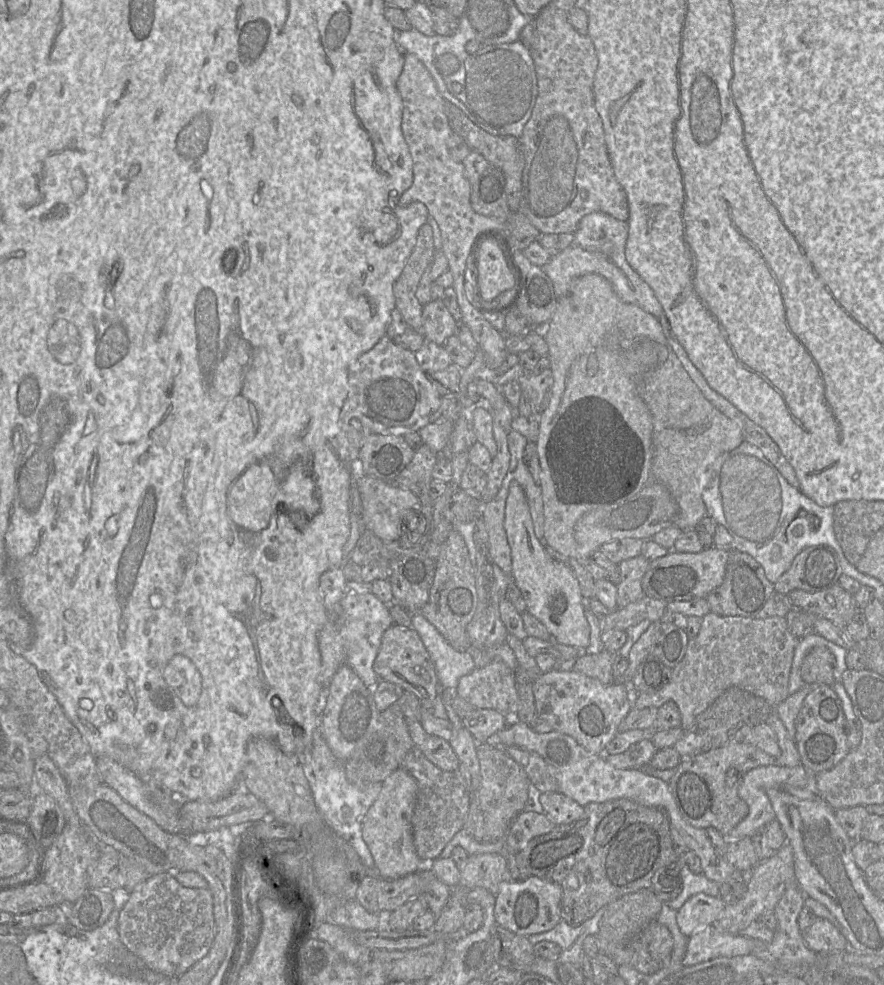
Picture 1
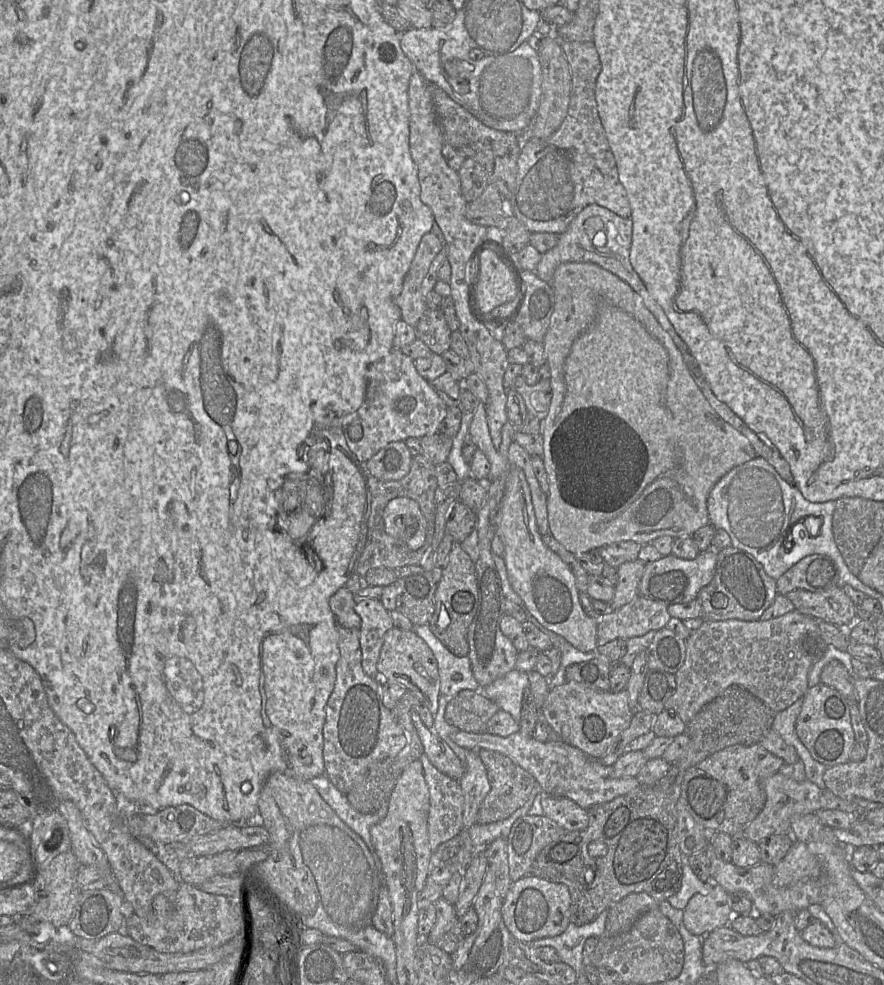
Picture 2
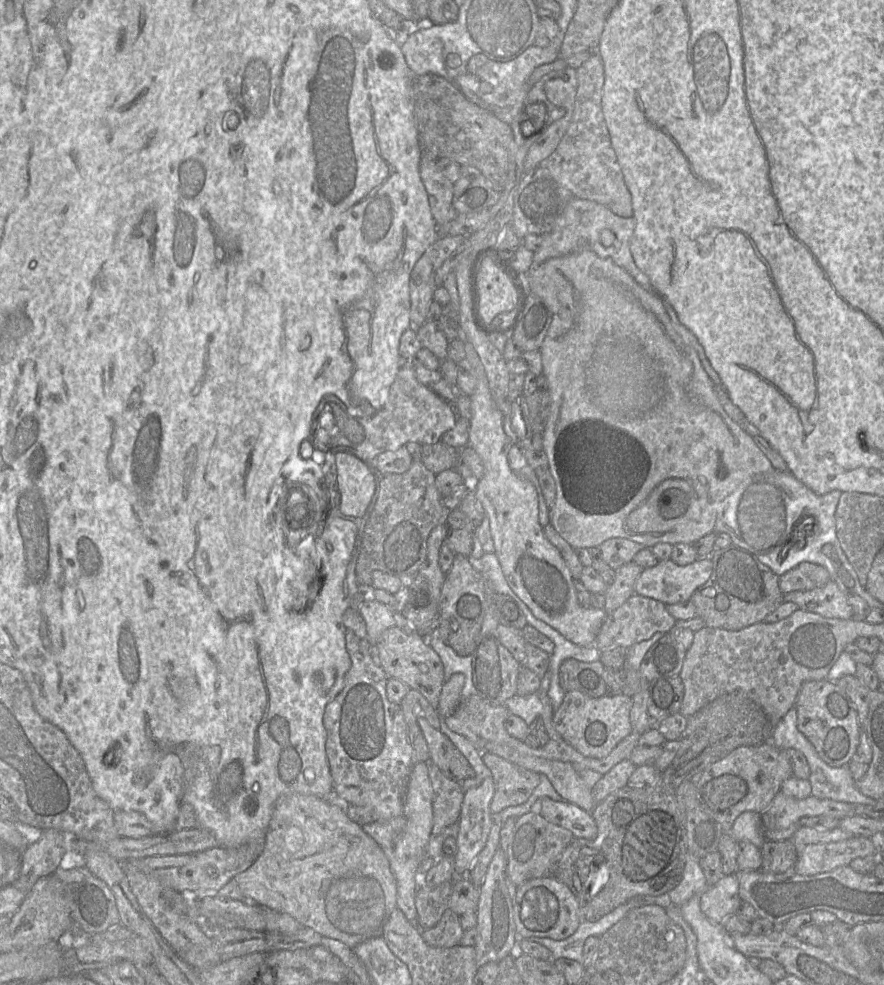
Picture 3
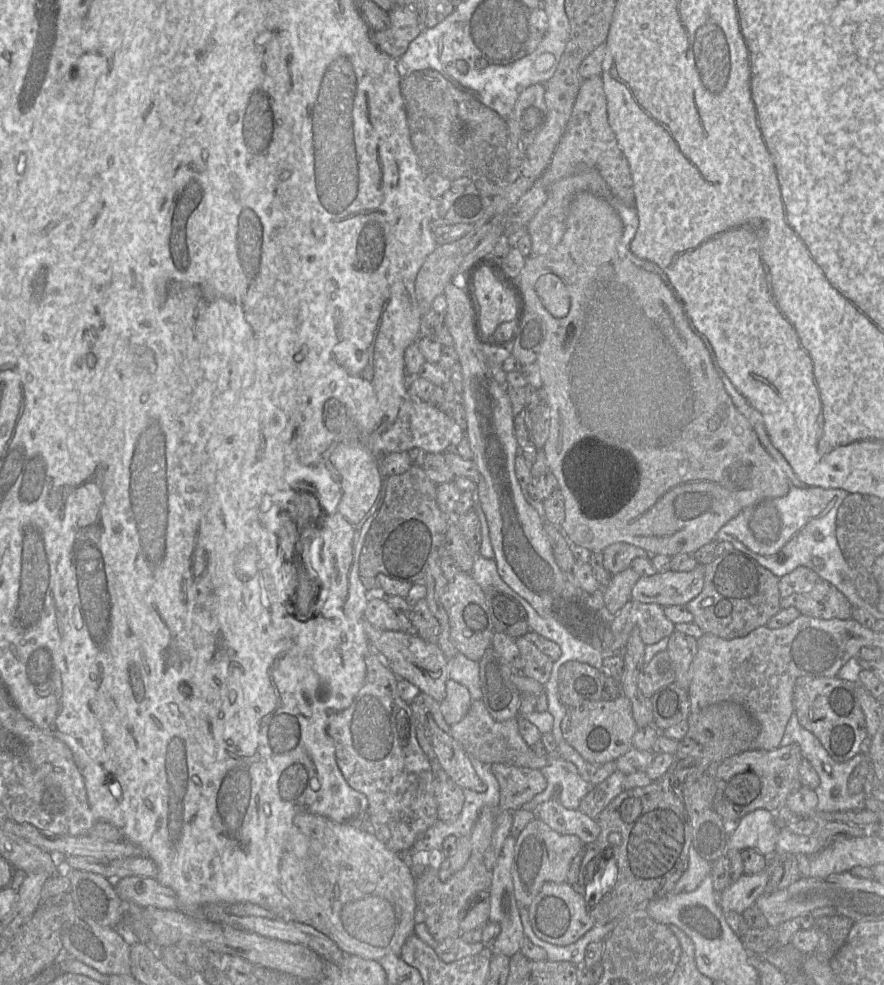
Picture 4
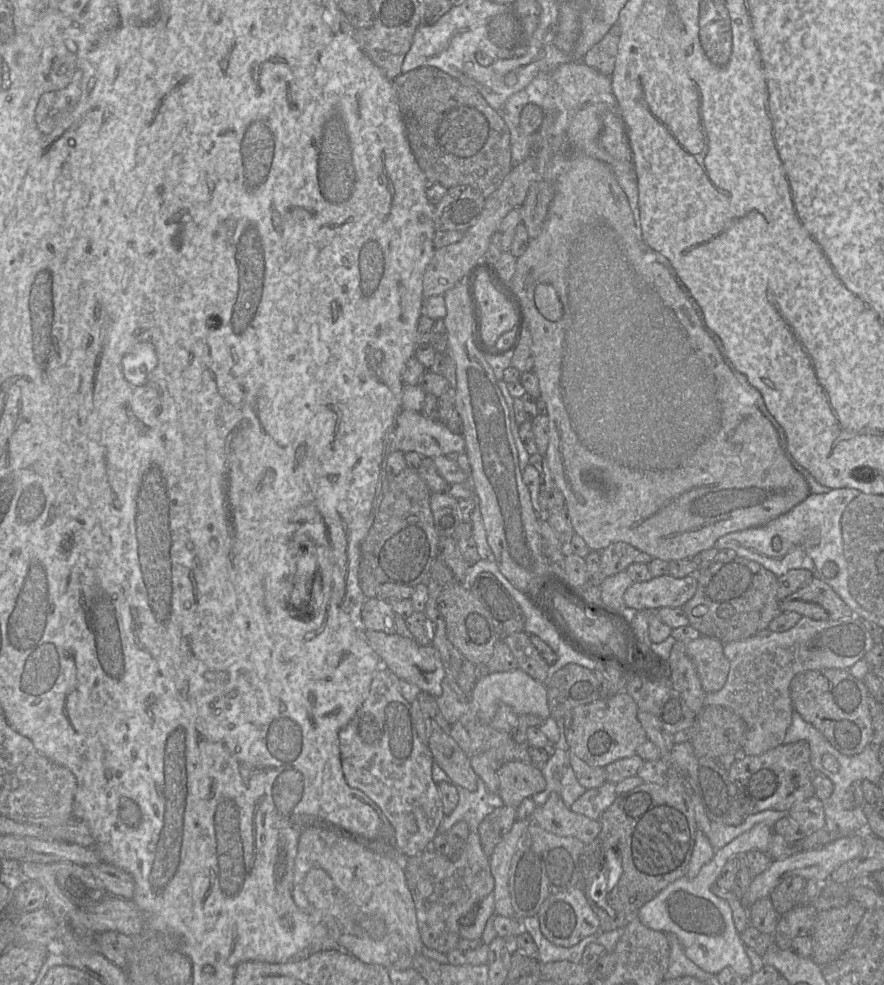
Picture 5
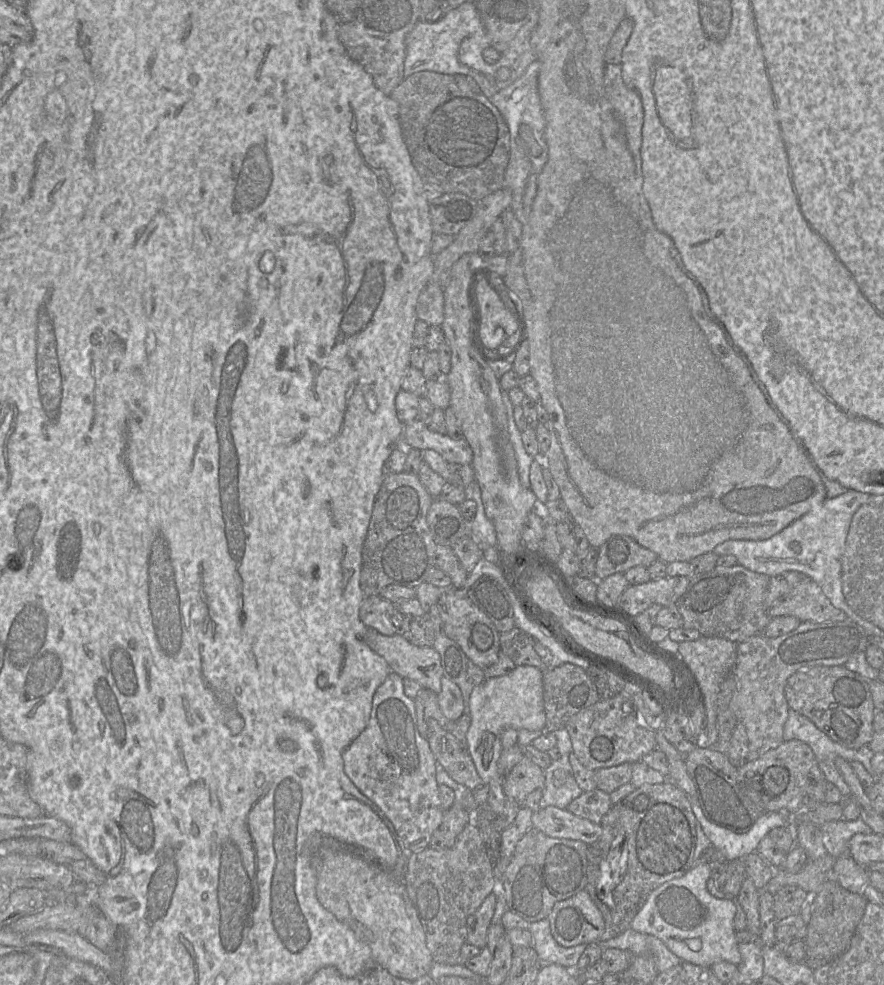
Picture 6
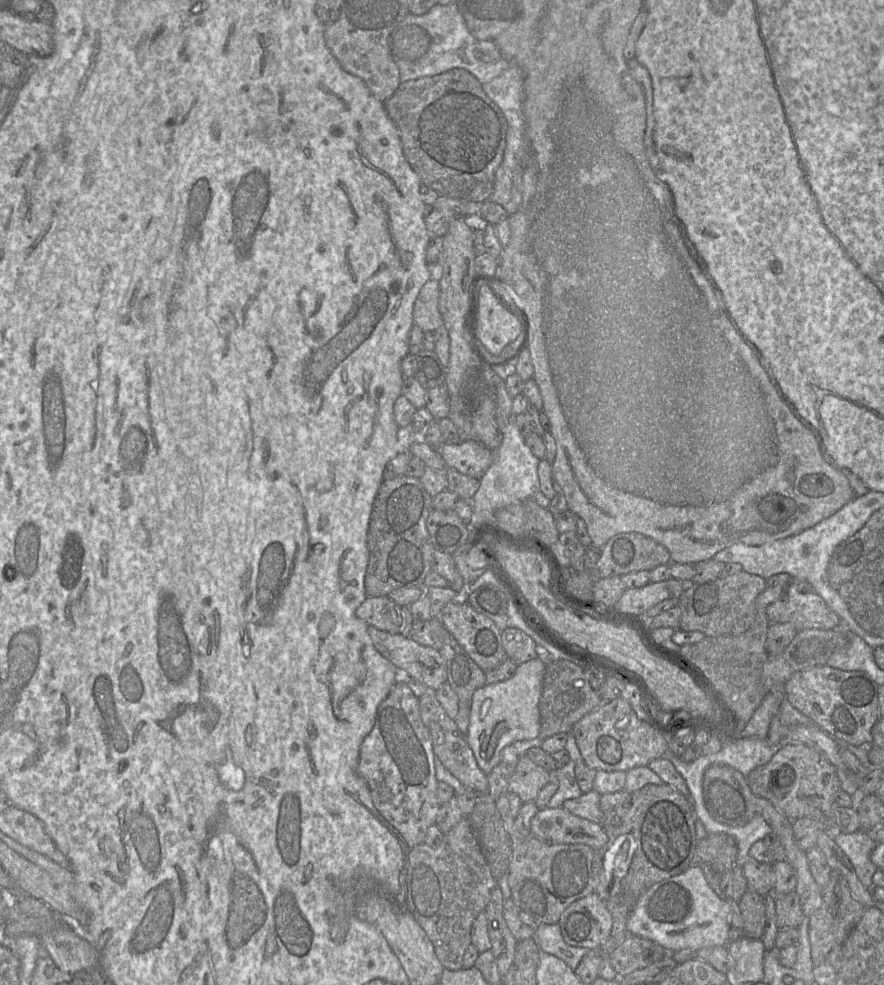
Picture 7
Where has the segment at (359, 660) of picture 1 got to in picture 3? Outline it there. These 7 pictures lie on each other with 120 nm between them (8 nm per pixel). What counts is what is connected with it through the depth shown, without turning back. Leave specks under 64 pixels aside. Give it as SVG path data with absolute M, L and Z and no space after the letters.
M375 599L364 600L358 609L366 625L368 640L376 647L383 632L396 625L393 611Z

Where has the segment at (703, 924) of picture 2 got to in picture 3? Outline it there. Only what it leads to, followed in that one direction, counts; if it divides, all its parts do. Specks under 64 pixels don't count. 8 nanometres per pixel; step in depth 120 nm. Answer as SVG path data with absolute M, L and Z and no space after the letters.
M736 874L724 875L700 894L701 911L716 923L724 923L730 915L735 914L741 902Z

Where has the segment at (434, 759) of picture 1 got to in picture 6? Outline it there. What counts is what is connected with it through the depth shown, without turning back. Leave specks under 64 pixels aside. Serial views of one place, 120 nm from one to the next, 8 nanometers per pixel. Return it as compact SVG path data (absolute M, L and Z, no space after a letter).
M428 719L427 741L448 775L462 787L473 790L483 783L467 750L451 732L444 730L435 719Z

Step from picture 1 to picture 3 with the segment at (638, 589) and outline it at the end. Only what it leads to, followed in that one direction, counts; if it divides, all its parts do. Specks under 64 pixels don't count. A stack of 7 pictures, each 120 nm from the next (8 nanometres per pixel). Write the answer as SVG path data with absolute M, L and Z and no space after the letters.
M634 562L627 563L615 570L614 581L608 585L604 597L604 610L607 614L620 607L634 594L634 587L644 568Z

